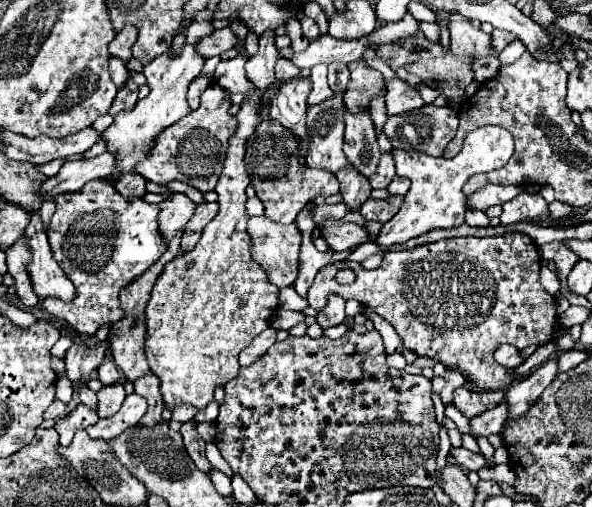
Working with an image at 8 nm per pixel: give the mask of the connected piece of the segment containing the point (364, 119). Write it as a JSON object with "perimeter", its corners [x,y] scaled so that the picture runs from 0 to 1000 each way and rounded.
{"perimeter":[[[584,217],[581,245],[584,245],[581,304],[608,343],[625,351],[642,316],[642,296],[639,296],[639,276],[635,276],[639,260],[632,252],[632,241],[622,217],[608,217],[601,225]]]}

